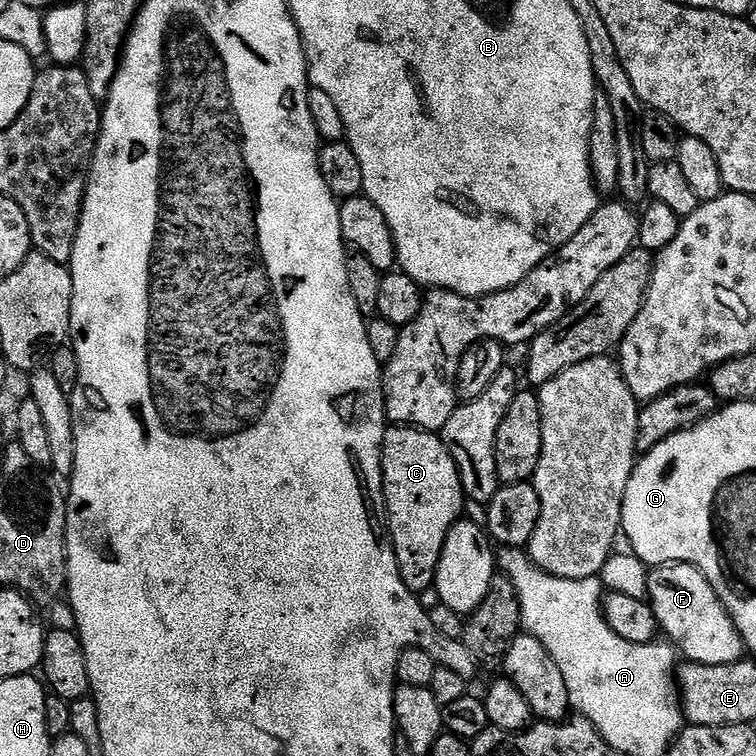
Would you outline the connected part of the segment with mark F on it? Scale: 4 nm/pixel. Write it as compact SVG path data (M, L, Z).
M673 562L660 566L651 573L647 599L661 629L673 636L671 639L697 664L734 664L745 659L743 638L733 627L727 606L715 593L708 578L692 562Z

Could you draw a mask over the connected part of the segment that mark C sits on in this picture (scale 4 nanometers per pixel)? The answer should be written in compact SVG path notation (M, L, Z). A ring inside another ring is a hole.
M396 426L396 429L389 431L384 437L384 491L386 493L386 504L390 509L390 516L396 520L401 520L404 523L404 528L408 531L408 536L412 539L412 556L416 559L416 564L420 568L435 569L440 563L440 557L443 553L445 543L454 527L454 525L461 519L460 507L464 504L464 484L460 481L460 468L456 465L456 460L452 457L453 449L449 447L443 439L439 440L437 433L432 430L425 430L419 426Z

